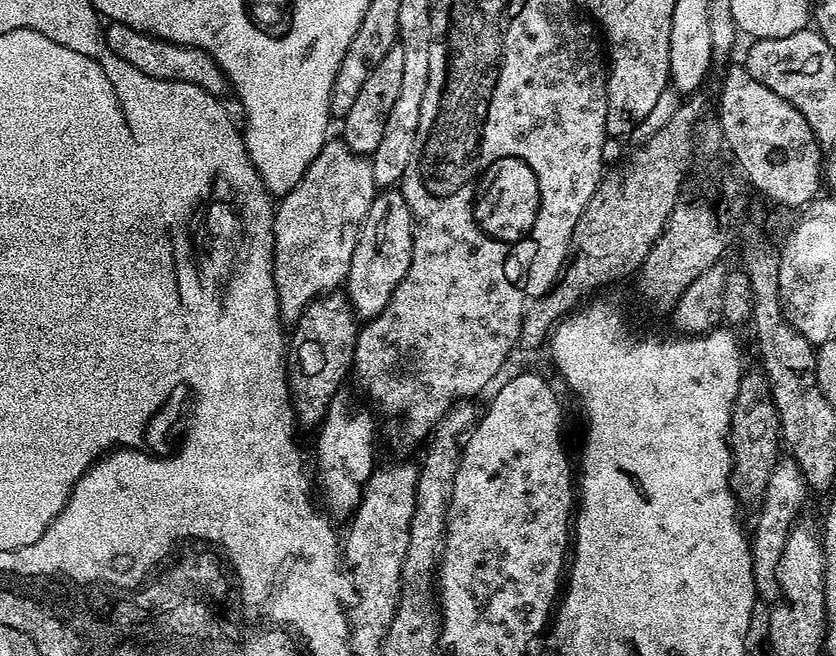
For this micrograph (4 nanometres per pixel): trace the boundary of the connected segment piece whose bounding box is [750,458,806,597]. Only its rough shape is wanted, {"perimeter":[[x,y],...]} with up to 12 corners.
{"perimeter":[[791,458],[771,465],[752,573],[761,597],[777,595],[776,567],[804,504]]}

